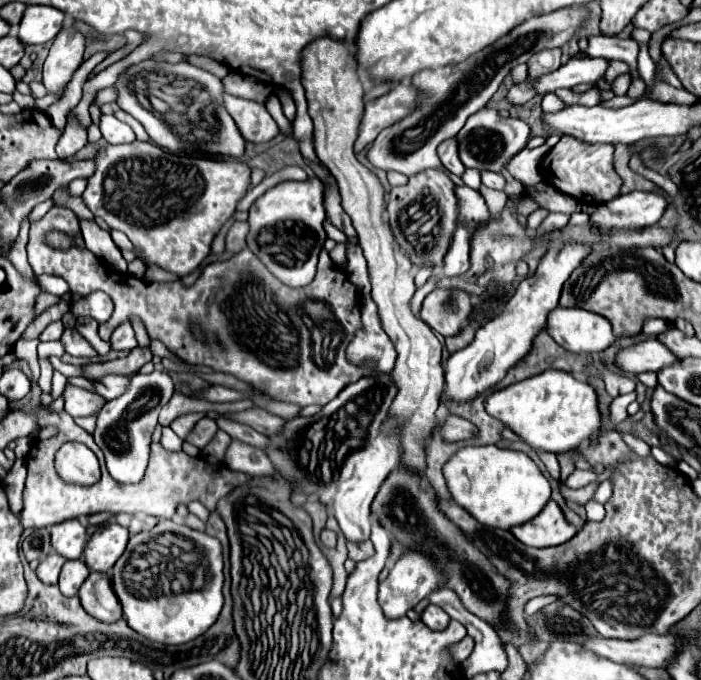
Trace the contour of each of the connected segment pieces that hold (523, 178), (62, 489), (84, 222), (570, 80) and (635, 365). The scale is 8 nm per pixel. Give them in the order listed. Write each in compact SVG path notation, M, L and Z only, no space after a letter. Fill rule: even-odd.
M541 145L537 149L525 149L521 151L519 155L515 155L509 165L507 165L507 171L511 173L513 179L517 179L519 183L523 183L525 187L531 187L531 185L537 185L541 183L541 157L549 151L547 145Z
M45 411L39 413L39 423L57 427L57 435L47 439L47 441L37 441L33 449L27 455L27 483L23 491L23 511L21 511L21 523L25 529L41 529L41 527L51 527L69 519L79 519L85 515L109 511L109 513L129 513L129 515L153 515L153 517L163 517L171 519L179 503L189 503L189 501L201 501L209 511L215 509L215 503L225 497L229 491L233 491L237 485L247 483L249 475L231 471L227 467L211 467L207 465L201 457L189 457L185 451L167 451L163 449L161 443L151 443L151 461L147 467L145 477L137 485L121 485L117 483L107 471L105 471L105 461L103 453L95 445L93 437L83 431L81 427L75 425L71 415L47 415ZM67 441L79 441L85 443L95 455L99 457L101 463L101 481L93 487L79 487L79 485L67 485L63 483L55 469L53 469L53 457L57 449L67 443Z
M79 219L79 227L85 239L85 245L93 255L97 255L111 271L119 271L119 273L127 271L127 263L119 247L113 243L109 231L103 231L101 227L97 227L95 221L89 221L89 219Z
M569 59L567 65L561 65L557 71L549 73L549 75L543 75L535 81L535 89L539 95L545 95L545 93L551 93L555 89L561 89L561 87L575 87L579 83L587 83L587 85L595 85L607 71L609 67L609 59Z
M657 339L639 341L631 347L621 349L615 355L615 365L631 375L639 375L643 371L659 371L675 361L677 357L673 357L673 353L667 347L663 347Z

